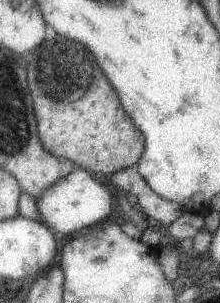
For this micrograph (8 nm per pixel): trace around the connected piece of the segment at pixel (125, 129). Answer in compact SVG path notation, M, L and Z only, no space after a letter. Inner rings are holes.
M56 39L38 45L30 53L26 67L37 134L49 154L67 159L99 177L137 163L143 152L144 136L120 107L112 85L104 79L88 51L64 39ZM80 53L84 53L84 57Z

